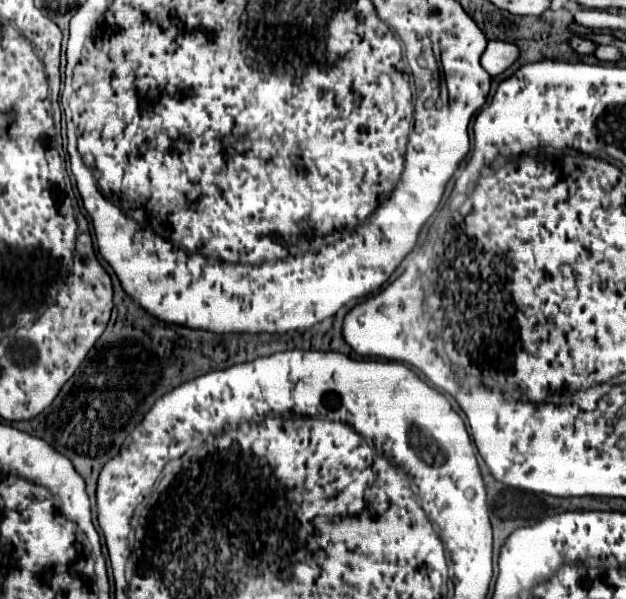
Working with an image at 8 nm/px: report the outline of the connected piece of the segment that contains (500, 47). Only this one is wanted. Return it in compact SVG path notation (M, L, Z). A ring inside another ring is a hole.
M491 40L487 44L487 50L483 52L481 66L491 74L497 76L505 72L515 60L519 58L519 48L513 42L503 42L503 40Z

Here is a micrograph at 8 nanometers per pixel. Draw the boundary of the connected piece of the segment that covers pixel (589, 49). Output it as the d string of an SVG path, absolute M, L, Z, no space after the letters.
M573 38L573 40L571 40L571 46L573 46L573 50L579 52L579 54L593 54L595 48L597 48L595 42L585 40L585 38Z

